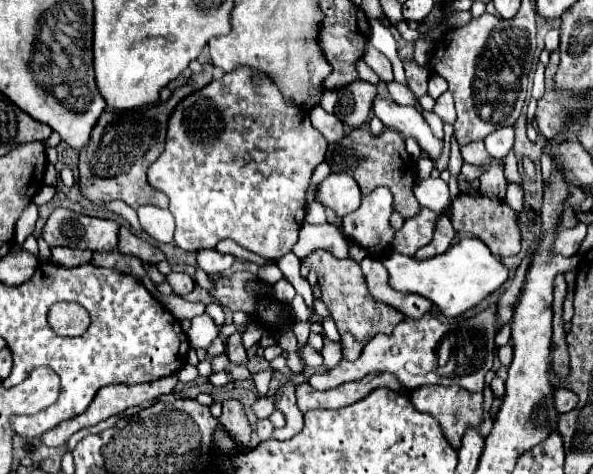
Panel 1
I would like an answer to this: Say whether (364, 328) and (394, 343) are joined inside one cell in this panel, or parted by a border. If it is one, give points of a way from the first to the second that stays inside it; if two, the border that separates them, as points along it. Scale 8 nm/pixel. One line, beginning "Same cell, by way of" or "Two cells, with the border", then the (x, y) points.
Two cells, with the border (343, 359), (354, 362), (360, 356), (363, 346), (373, 336), (377, 336), (377, 334), (392, 334), (395, 326), (406, 320), (406, 318)

